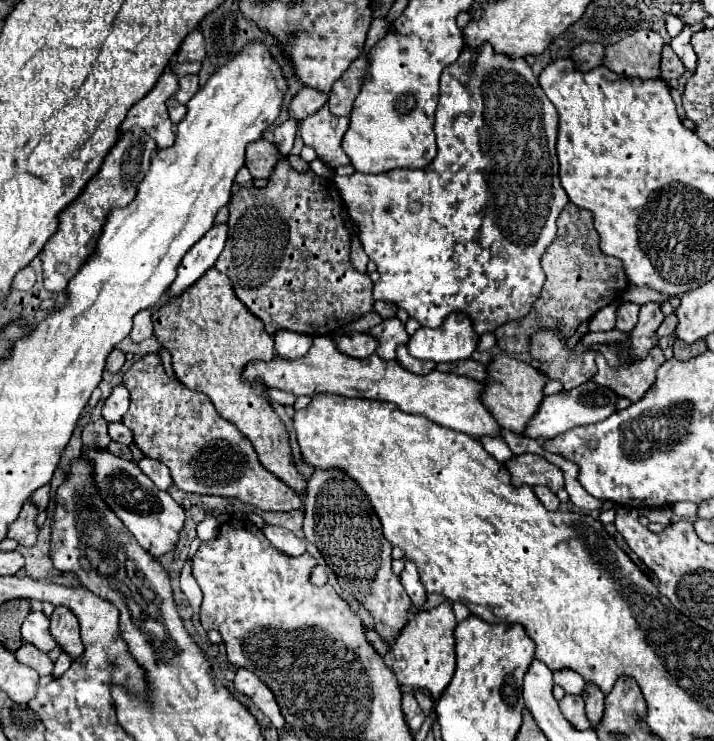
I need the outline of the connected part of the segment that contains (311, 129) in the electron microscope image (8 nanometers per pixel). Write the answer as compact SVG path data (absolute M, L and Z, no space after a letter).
M321 108L301 122L301 138L317 152L317 158L331 168L349 164L347 154L341 150L343 134L349 128L347 116L331 116L329 108Z

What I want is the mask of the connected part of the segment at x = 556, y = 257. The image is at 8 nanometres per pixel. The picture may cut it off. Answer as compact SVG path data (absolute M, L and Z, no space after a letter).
M567 204L563 208L561 218L557 220L557 238L543 254L541 266L547 282L541 290L541 298L533 306L535 310L531 310L523 320L509 322L495 332L497 346L509 356L529 354L529 338L541 330L557 330L563 340L571 338L581 322L589 322L595 312L621 298L629 288L623 262L609 258L599 250L599 236L593 228L591 212L575 204Z

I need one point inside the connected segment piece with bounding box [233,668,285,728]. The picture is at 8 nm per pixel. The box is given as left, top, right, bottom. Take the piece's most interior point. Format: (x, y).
(247, 683)

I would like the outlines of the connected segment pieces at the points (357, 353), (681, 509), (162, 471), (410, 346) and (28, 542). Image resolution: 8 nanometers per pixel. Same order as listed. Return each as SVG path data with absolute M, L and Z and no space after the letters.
M345 334L345 336L333 336L337 348L353 358L367 358L377 352L379 344L369 334Z
M679 502L679 504L673 506L673 512L675 512L679 518L691 518L691 516L695 516L697 506L691 504L691 502Z
M143 458L139 462L139 468L143 470L145 476L149 476L153 480L153 484L159 488L159 490L167 490L173 480L169 476L169 470L165 468L165 464L161 464L159 460L153 460L153 458Z
M453 312L437 330L419 328L407 342L407 350L421 362L459 362L471 358L477 342L479 336L473 332L471 320L461 312Z
M27 500L23 504L23 510L19 512L17 520L9 526L7 538L15 540L19 546L31 548L37 542L37 536L39 536L39 526L35 522L37 514L39 514L39 508L31 500Z

